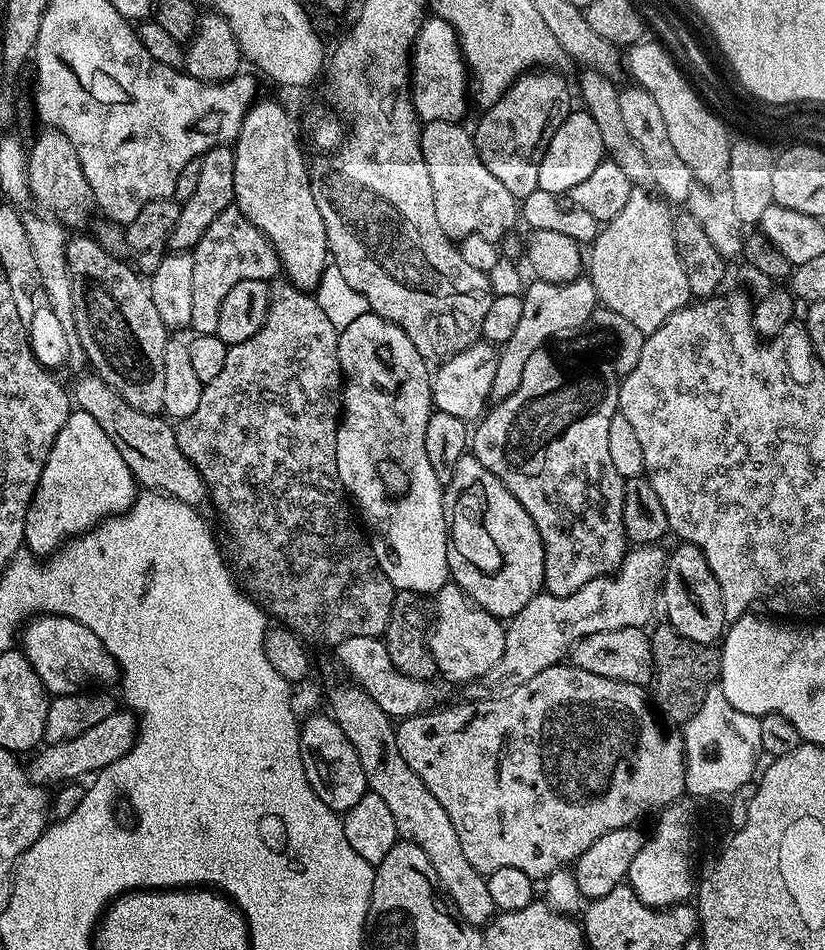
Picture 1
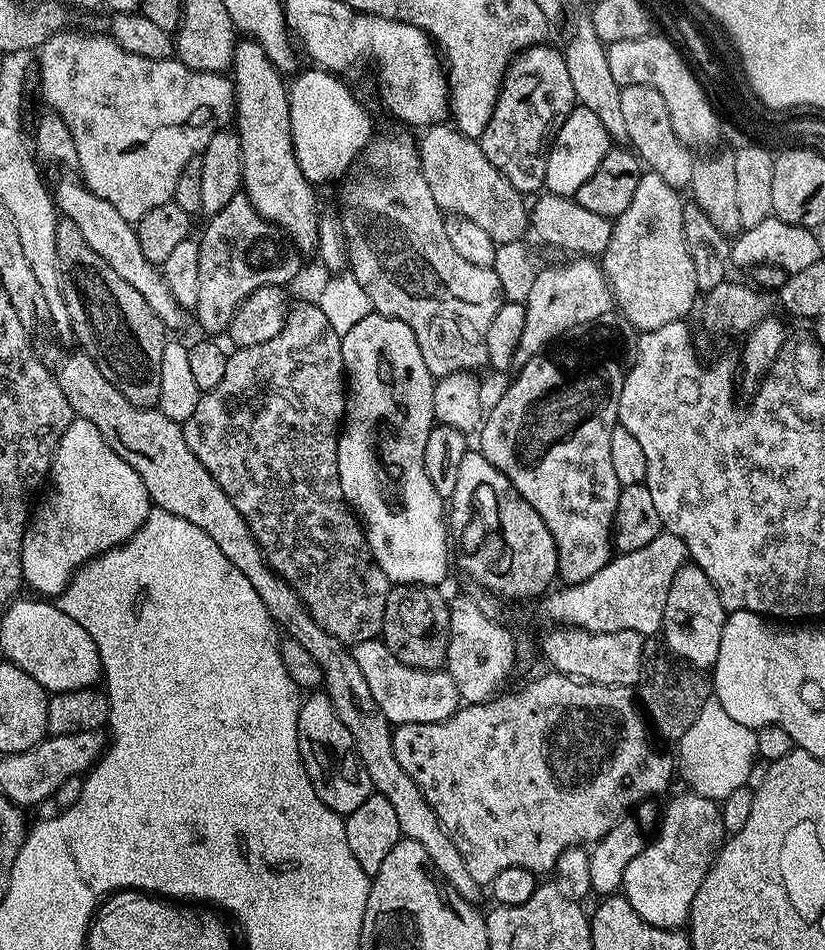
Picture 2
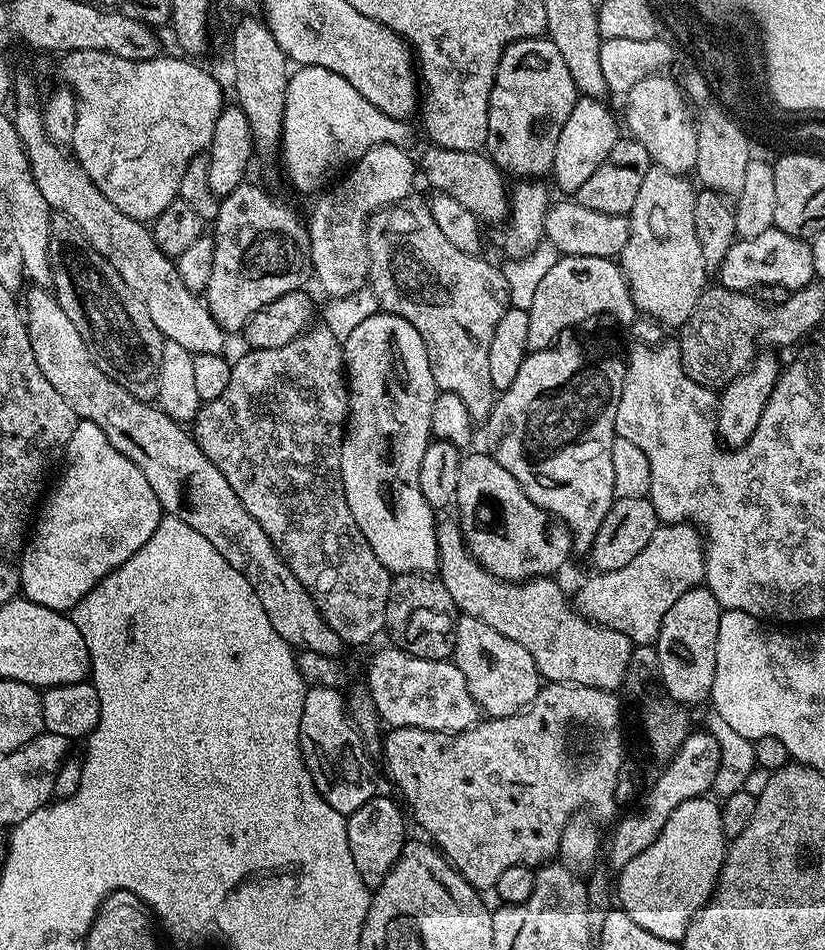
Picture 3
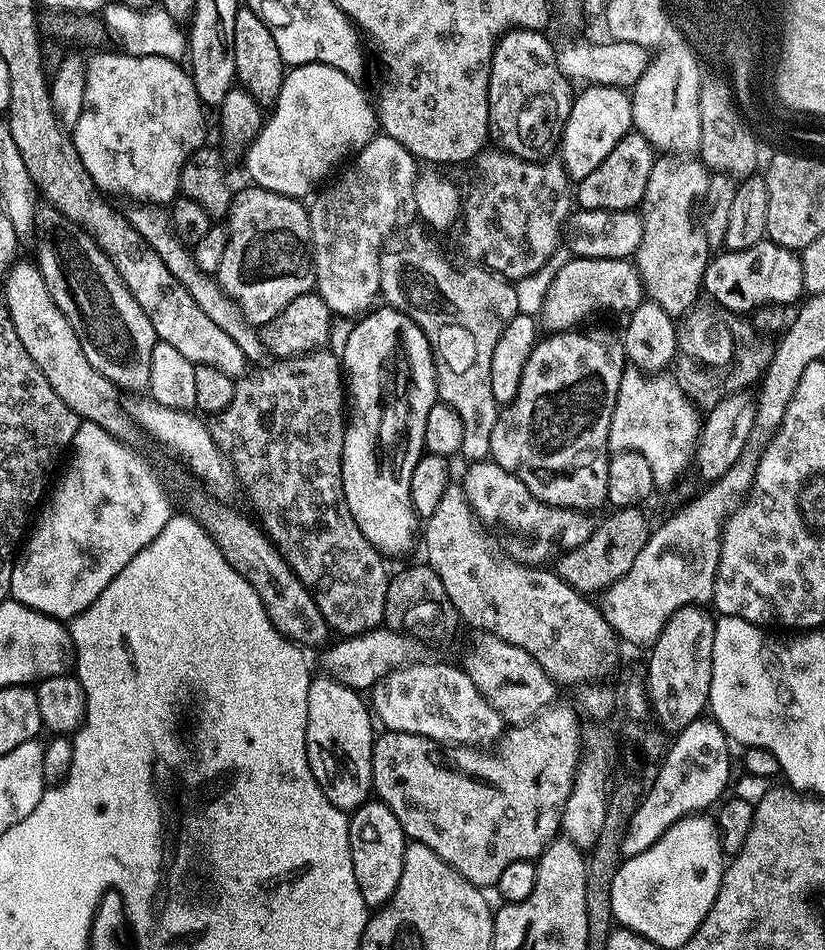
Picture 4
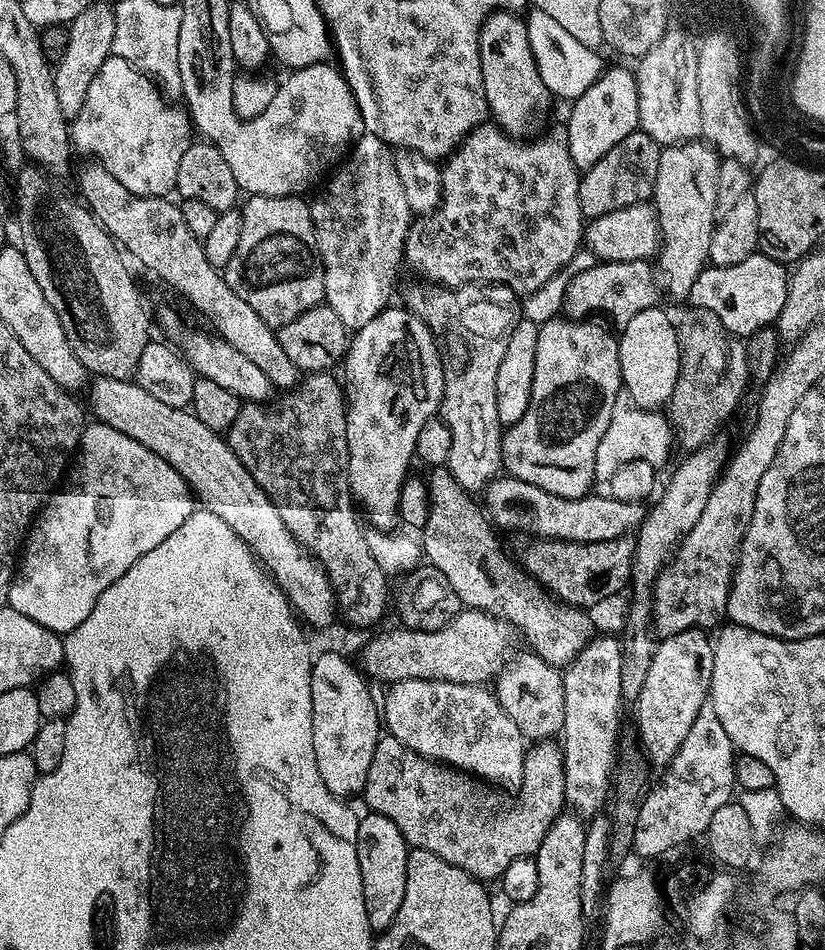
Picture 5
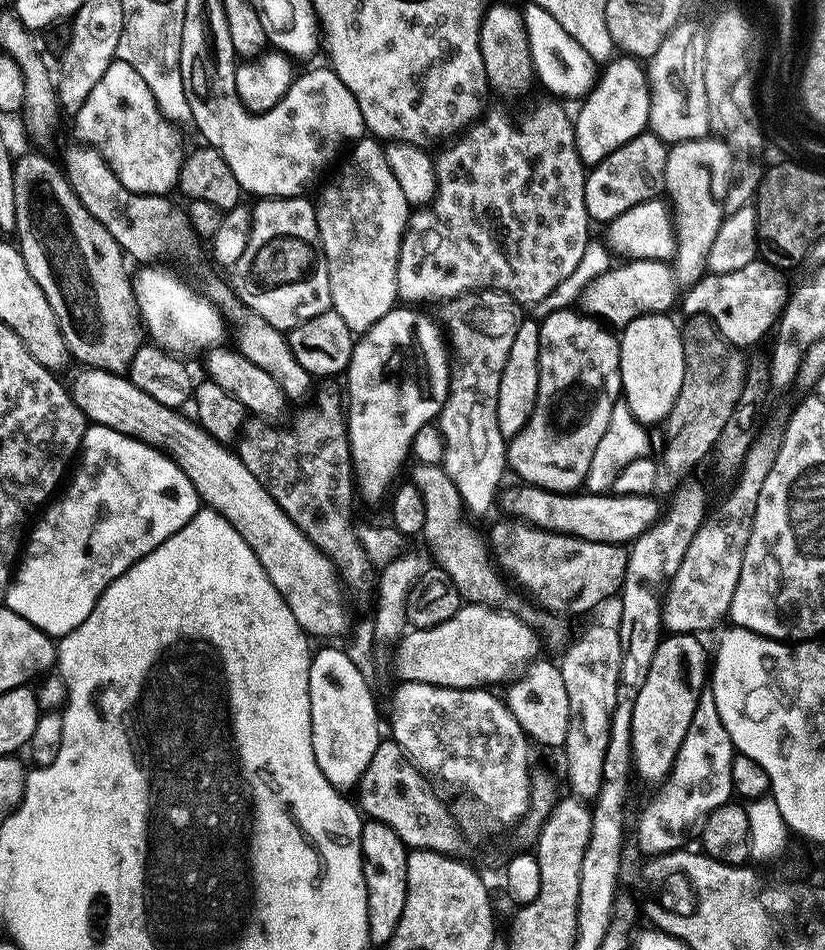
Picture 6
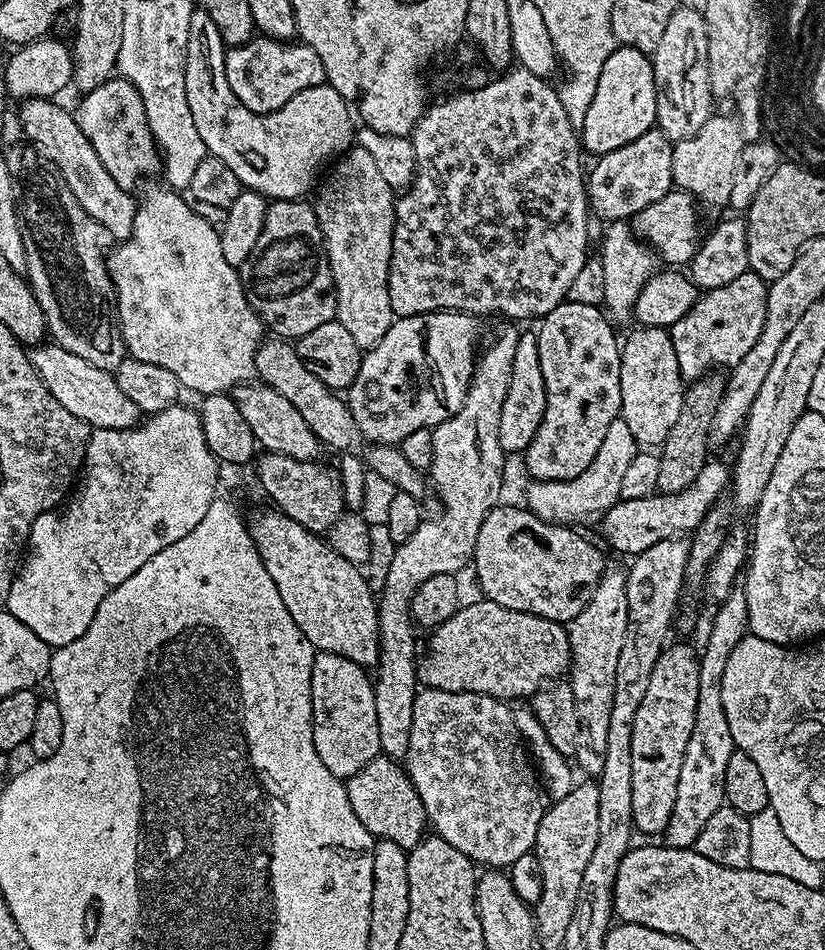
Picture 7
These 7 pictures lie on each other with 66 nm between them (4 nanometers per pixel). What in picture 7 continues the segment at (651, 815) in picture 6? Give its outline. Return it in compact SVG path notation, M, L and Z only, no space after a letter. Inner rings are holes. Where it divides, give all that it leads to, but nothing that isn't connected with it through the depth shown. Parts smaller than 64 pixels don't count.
M737 586L724 600L719 601L712 629L704 652L699 653L698 670L698 710L694 710L694 730L690 734L690 746L686 746L686 758L682 762L682 774L678 774L678 794L670 822L664 827L662 840L669 848L691 848L696 843L702 826L710 819L710 814L725 803L724 779L726 762L734 750L730 722L726 722L726 709L722 706L722 674L726 674L726 662L734 654L734 646L742 642L748 632L748 611L743 587Z

